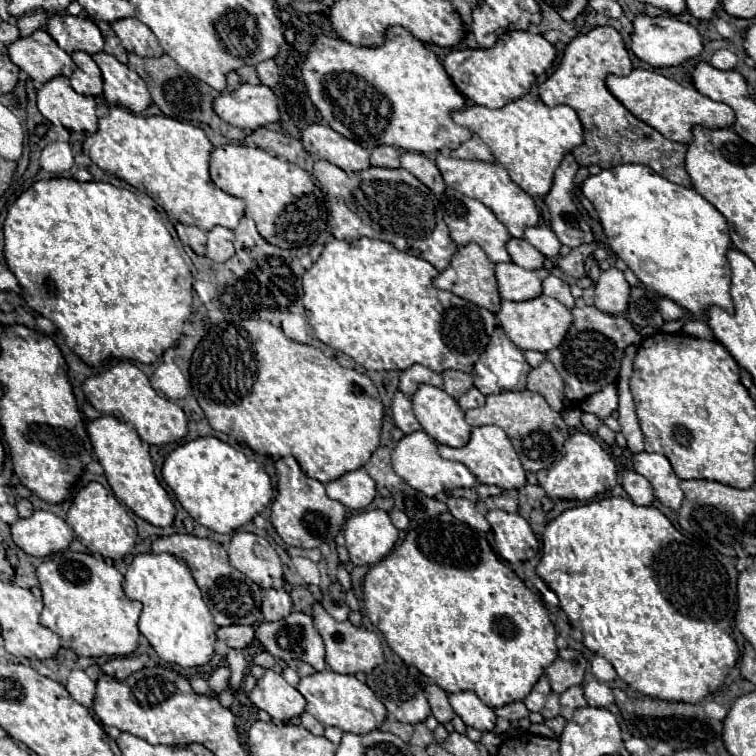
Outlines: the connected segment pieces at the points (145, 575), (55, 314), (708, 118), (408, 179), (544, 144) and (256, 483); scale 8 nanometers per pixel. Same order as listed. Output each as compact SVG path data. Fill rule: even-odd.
M137 554L129 564L123 580L123 592L143 604L139 632L155 648L157 656L179 666L203 666L213 656L215 622L201 598L195 578L179 558L171 554Z
M51 178L51 180L37 180L29 190L25 190L9 208L3 234L5 234L5 260L9 270L17 276L21 286L21 296L31 310L49 318L57 330L63 334L65 344L89 366L101 366L101 362L109 356L119 360L135 360L143 364L157 362L163 352L175 346L177 338L183 334L183 324L191 316L191 302L193 302L193 276L187 266L186 253L180 240L173 240L168 226L173 226L166 212L147 194L140 192L127 184L127 188L113 186L107 182L77 182L73 178Z
M637 68L629 76L607 76L607 88L611 94L639 120L667 136L669 140L689 144L693 140L693 126L705 128L731 128L735 124L735 112L721 102L715 102L695 88L685 88L675 80L669 80L653 70Z
M317 160L313 176L319 180L321 190L329 196L331 232L337 240L355 242L361 236L385 240L401 252L427 260L439 272L449 266L453 254L457 252L457 244L451 240L445 222L437 222L433 192L407 170L371 166L359 174L357 182L327 160ZM357 194L361 194L361 198L357 198Z
M527 98L515 100L501 110L467 104L463 110L453 112L453 120L477 134L491 148L495 160L509 172L511 180L531 196L545 196L551 190L553 174L563 156L583 144L583 126L573 108L549 108L543 102L529 102Z
M213 436L197 438L175 448L165 458L161 476L195 522L221 534L235 532L251 522L273 498L271 478L263 466Z

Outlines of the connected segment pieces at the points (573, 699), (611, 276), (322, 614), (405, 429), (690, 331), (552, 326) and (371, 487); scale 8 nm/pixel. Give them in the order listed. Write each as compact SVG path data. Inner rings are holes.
M575 686L575 688L569 688L567 692L563 692L561 696L561 706L567 706L567 708L581 708L585 706L585 698L583 698L583 688L581 686Z
M611 266L601 272L595 286L595 306L607 314L623 314L627 310L631 286L627 284L621 270Z
M313 602L311 606L311 618L325 642L325 662L333 672L339 674L357 674L357 672L371 672L375 666L383 664L383 646L381 640L377 638L375 632L363 628L363 626L353 626L349 620L337 622L333 616L329 616L319 602Z
M395 392L395 396L393 396L393 420L403 434L411 434L415 430L421 430L421 424L417 422L417 418L413 414L411 400L405 398L401 392Z
M689 320L689 322L685 322L683 324L683 332L687 336L693 336L693 338L705 338L705 340L715 342L715 336L713 336L711 328L703 320Z
M537 296L525 302L509 302L503 300L501 302L501 310L497 312L497 320L501 324L501 328L505 330L507 338L521 350L537 350L537 352L549 352L553 348L557 348L561 344L561 340L565 338L571 322L573 322L573 314L569 308L565 308L559 300L549 298L549 296Z
M363 468L327 482L325 490L331 500L341 502L349 510L365 510L375 498L375 482Z

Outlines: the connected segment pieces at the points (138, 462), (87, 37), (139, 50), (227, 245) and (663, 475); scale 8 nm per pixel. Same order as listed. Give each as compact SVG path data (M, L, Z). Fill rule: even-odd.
M99 416L97 420L87 422L87 434L93 444L93 452L105 470L107 482L113 488L113 494L139 518L151 522L153 526L169 526L175 518L175 506L165 488L155 478L149 448L141 442L135 428L115 416Z
M53 14L47 22L47 32L67 54L75 50L97 54L103 50L103 36L97 24L85 16Z
M137 18L115 20L111 26L127 52L133 52L137 56L155 56L155 58L163 54L163 48L159 46L155 34Z
M215 226L207 232L207 252L205 256L215 262L227 262L235 254L233 232L223 226Z
M639 452L633 454L633 468L637 474L645 476L653 490L655 490L655 498L673 510L679 510L681 502L683 502L683 492L679 488L679 478L673 472L669 460L663 454L649 454L649 452Z

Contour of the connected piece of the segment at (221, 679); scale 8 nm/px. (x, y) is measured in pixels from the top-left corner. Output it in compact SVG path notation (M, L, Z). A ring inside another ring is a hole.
M219 666L219 668L213 672L213 676L209 678L211 688L215 688L215 692L223 692L223 690L225 690L225 686L227 686L229 674L231 674L229 666Z

